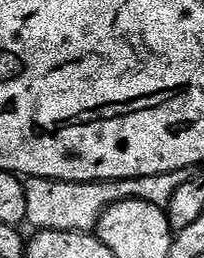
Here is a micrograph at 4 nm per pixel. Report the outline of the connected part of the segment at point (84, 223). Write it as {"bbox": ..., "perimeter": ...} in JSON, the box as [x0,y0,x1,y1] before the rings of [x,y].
{"bbox":[25,173,186,233],"perimeter":[[[160,173],[154,177],[135,177],[132,181],[52,181],[31,177],[25,181],[27,191],[27,222],[34,230],[54,229],[87,233],[96,230],[103,214],[110,207],[130,199],[151,201],[165,207],[172,193],[185,181],[186,174]]]}

